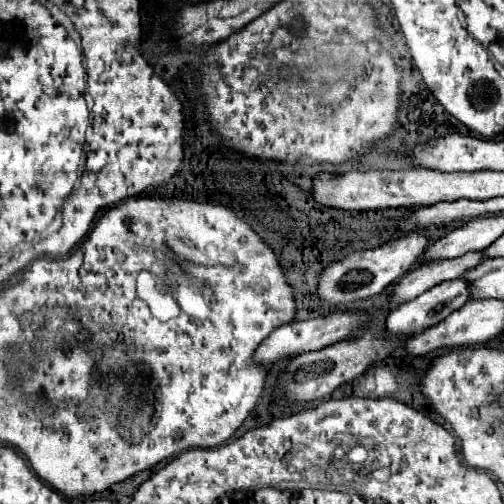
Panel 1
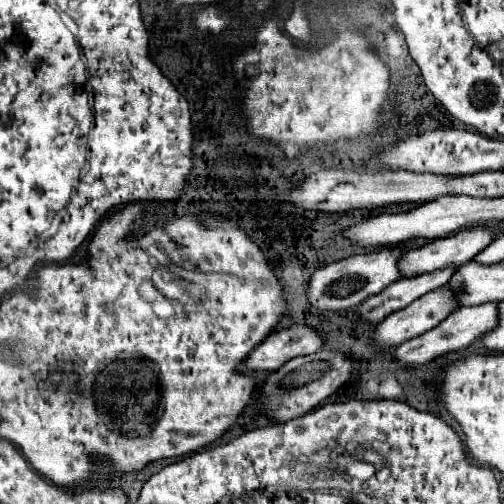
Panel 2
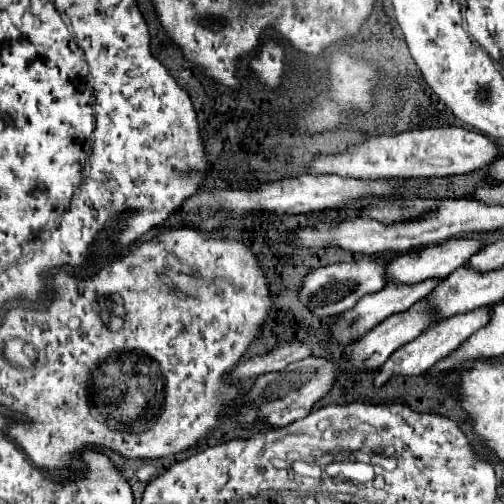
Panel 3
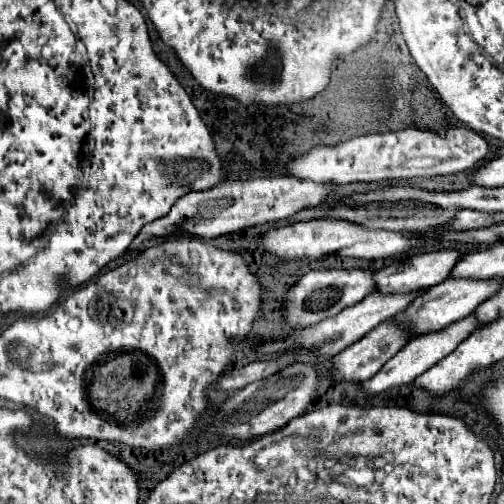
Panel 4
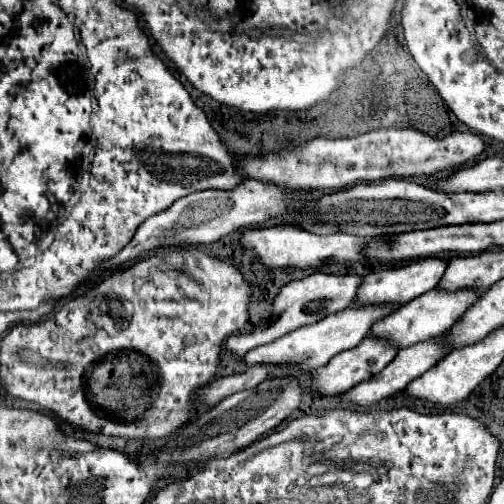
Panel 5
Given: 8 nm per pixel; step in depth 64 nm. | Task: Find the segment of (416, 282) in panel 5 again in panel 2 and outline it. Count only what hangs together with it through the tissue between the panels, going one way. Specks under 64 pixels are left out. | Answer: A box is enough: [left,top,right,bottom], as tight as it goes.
[400,226,496,276]

